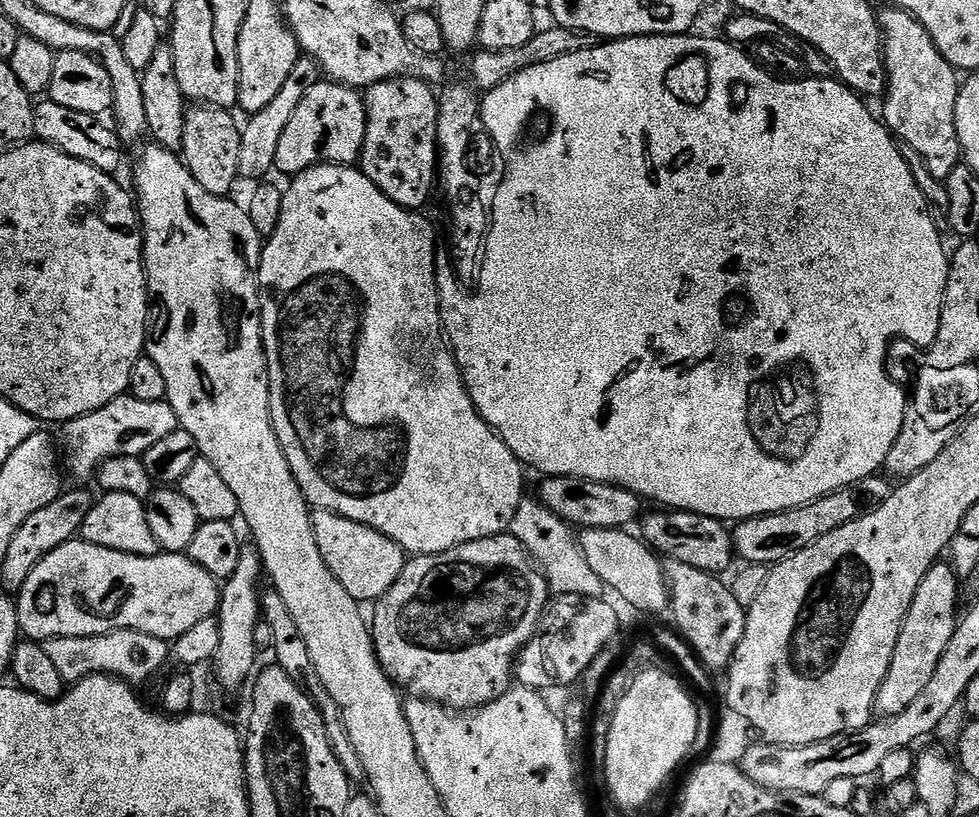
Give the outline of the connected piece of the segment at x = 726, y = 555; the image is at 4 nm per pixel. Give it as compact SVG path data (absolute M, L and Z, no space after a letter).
M652 510L639 521L639 539L643 540L653 552L661 557L694 566L703 572L724 574L734 561L732 534L729 525L723 520L697 512L679 510Z

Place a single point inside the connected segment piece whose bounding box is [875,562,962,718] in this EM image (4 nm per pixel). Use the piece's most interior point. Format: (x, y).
(930, 623)

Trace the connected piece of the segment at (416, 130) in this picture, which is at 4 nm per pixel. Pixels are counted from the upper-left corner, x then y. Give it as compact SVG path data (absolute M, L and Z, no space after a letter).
M411 74L398 76L394 80L383 80L373 84L363 93L366 110L366 138L364 151L360 153L359 167L398 206L413 210L423 209L423 204L432 196L432 183L438 180L438 145L436 127L440 117L440 101L437 93L432 93L433 85Z

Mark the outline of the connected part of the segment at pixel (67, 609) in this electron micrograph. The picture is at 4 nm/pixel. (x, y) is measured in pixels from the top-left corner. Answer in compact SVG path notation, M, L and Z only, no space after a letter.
M73 538L68 543L58 546L58 550L46 554L46 558L42 558L42 562L38 562L38 566L34 566L34 574L30 574L30 578L26 578L26 582L18 594L16 609L20 615L21 633L37 642L52 640L55 636L101 636L107 632L115 632L117 628L134 630L142 634L150 634L154 638L174 642L179 636L186 634L186 630L192 629L197 622L202 622L202 618L217 615L220 606L220 590L221 585L216 577L210 575L206 570L202 570L202 566L195 564L186 554L131 556L130 554L122 554L118 550L106 550L102 546L94 546L87 544L85 540Z

